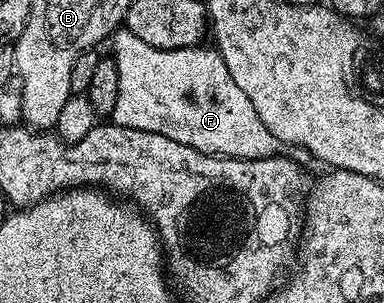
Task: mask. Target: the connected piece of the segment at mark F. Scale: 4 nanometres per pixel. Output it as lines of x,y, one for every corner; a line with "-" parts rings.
128,31
118,32
116,37
119,99
115,99
112,124
167,135
167,139
175,139
183,147
195,147
195,151
203,151
210,157
289,156
306,171
322,168
321,160
311,155
311,151
298,145
291,148
263,127
263,119
259,119
251,99
231,79
231,71
227,71
227,63
223,63
216,48
156,49

